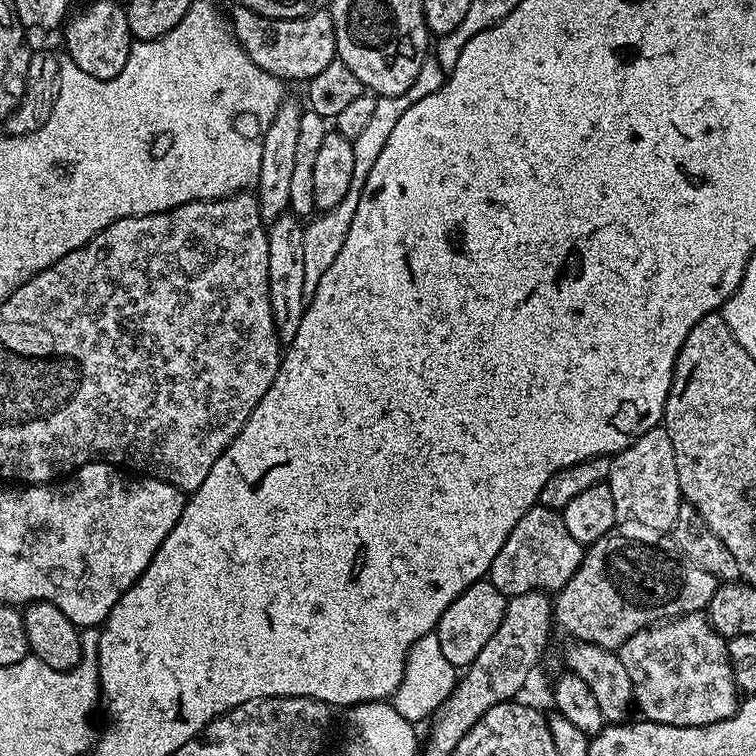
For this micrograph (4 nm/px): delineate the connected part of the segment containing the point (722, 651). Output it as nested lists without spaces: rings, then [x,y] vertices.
[[[691,612],[638,630],[619,648],[618,655],[630,674],[632,699],[643,719],[689,728],[729,720],[736,713],[738,689],[728,645],[713,630],[707,615]]]

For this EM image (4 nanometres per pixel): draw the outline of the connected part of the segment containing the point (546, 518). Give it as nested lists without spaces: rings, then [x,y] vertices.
[[[534,507],[526,514],[522,514],[522,518],[518,518],[518,526],[510,530],[510,538],[506,538],[502,550],[498,550],[498,558],[494,558],[492,563],[490,583],[505,598],[527,592],[559,593],[560,589],[566,586],[566,582],[574,578],[578,566],[584,561],[585,551],[585,545],[580,544],[578,538],[573,538],[570,530],[566,530],[564,517],[557,509]]]

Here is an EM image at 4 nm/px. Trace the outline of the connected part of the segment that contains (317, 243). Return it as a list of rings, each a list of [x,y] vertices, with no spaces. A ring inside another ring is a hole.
[[[429,54],[422,62],[422,70],[418,70],[418,78],[410,86],[410,90],[405,90],[403,94],[394,94],[393,96],[381,96],[374,106],[374,114],[370,118],[369,124],[358,134],[358,138],[352,141],[354,146],[354,178],[350,178],[350,190],[346,190],[346,198],[338,202],[329,212],[320,212],[313,215],[311,219],[304,224],[304,233],[302,234],[302,251],[304,261],[303,284],[306,301],[314,298],[314,290],[318,290],[318,282],[322,282],[322,274],[326,274],[328,267],[338,258],[338,250],[342,250],[342,242],[346,242],[346,234],[350,231],[350,222],[354,222],[354,210],[358,210],[358,198],[360,191],[366,186],[366,178],[378,162],[378,154],[382,154],[382,146],[386,146],[386,141],[390,139],[390,133],[393,132],[398,118],[414,106],[422,98],[434,94],[444,84],[446,73],[442,66],[438,66],[435,55]]]

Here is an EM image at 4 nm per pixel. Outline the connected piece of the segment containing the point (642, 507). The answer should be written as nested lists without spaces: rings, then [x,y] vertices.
[[[662,426],[654,427],[626,450],[615,453],[611,461],[612,469],[606,483],[610,494],[614,494],[617,521],[651,532],[671,533],[674,518],[678,518],[682,497],[670,434]]]

